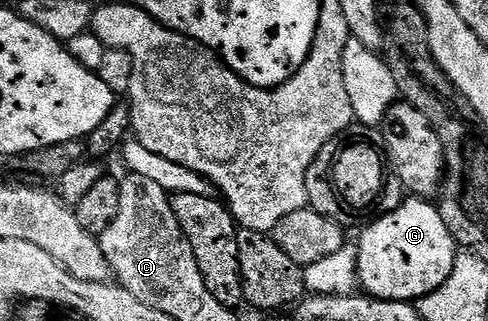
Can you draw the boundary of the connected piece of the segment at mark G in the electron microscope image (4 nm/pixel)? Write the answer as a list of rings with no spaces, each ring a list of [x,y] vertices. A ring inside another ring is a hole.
[[[425,198],[406,199],[394,212],[385,213],[362,231],[365,233],[357,244],[357,275],[360,287],[372,299],[416,302],[447,282],[459,255],[459,245],[443,222],[440,207],[432,208],[429,204],[432,203]]]

